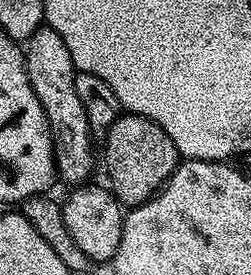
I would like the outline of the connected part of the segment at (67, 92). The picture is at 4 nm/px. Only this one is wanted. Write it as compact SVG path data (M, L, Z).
M45 24L28 37L23 51L30 88L34 88L34 96L38 96L38 104L42 104L42 112L46 112L46 120L50 124L59 181L87 183L91 179L88 177L92 174L92 165L98 162L98 158L92 155L94 132L86 120L86 108L82 100L78 100L78 71L74 60L70 60L70 48L66 48L62 36L54 32L52 25Z

